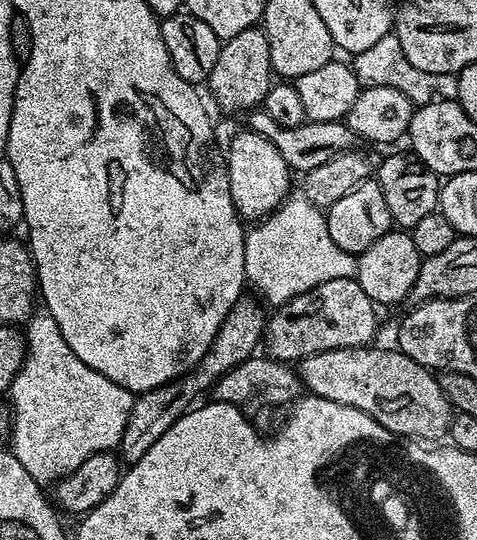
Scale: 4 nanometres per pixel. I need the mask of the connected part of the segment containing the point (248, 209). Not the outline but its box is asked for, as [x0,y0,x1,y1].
[226,130,293,222]

